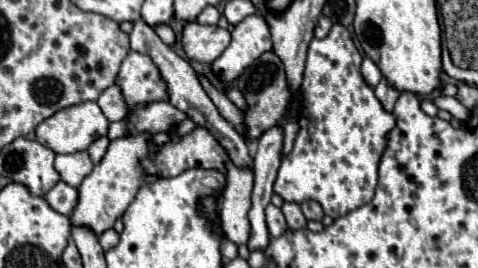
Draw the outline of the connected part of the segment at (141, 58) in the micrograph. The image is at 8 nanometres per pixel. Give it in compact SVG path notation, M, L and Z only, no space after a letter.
M128 53L122 61L116 85L120 87L128 109L144 107L154 101L170 101L166 81L162 79L152 57L146 53Z

